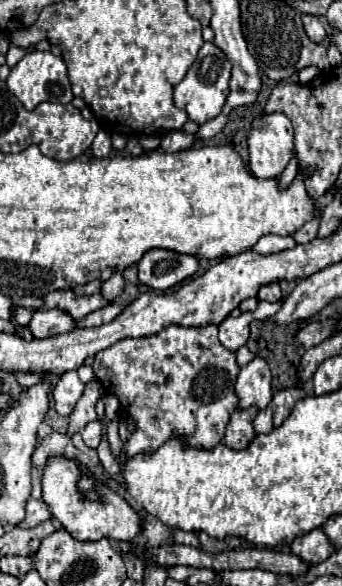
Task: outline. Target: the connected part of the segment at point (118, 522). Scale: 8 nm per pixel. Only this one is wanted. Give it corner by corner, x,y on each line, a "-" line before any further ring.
52,457
42,469
42,499
48,505
54,519
62,523
62,527
80,541
100,541
100,539
116,539
116,541
132,541
142,533
142,519
138,511
116,491
100,485
100,495
104,503
88,501
76,489
78,467
74,461
66,457

